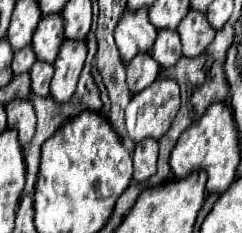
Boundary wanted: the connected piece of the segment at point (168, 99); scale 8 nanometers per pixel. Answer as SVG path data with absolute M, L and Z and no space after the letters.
M166 77L156 79L150 87L136 93L132 97L132 103L126 107L126 131L128 131L130 139L136 141L136 143L140 143L142 139L148 139L148 137L160 139L168 131L172 119L176 117L178 107L180 107L180 87L178 87L178 83L174 79L166 79Z

